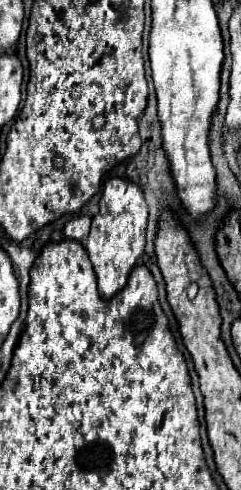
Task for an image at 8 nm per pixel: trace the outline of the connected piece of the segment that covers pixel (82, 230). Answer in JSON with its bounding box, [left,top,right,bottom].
[64,215,92,243]

